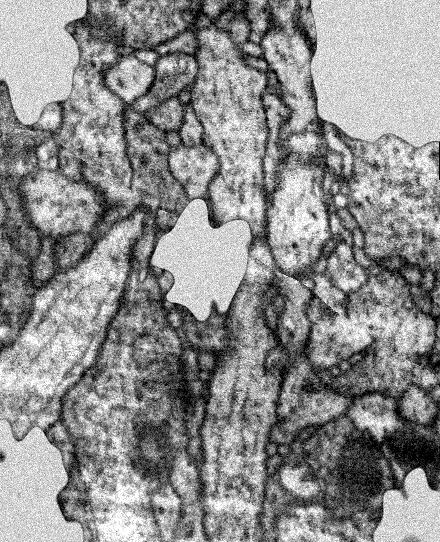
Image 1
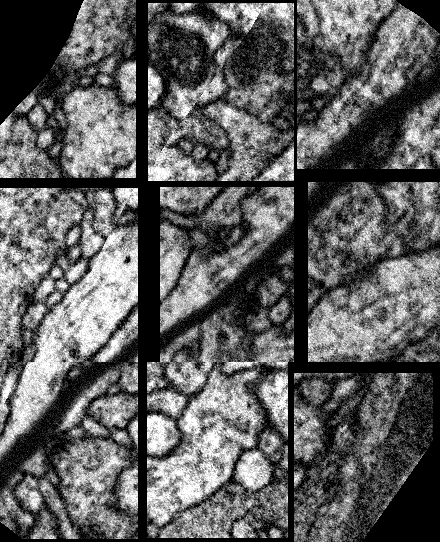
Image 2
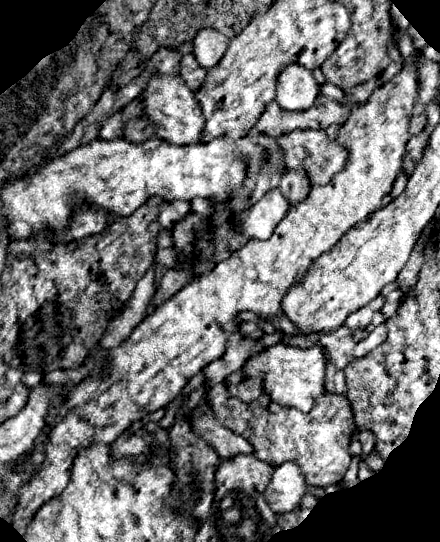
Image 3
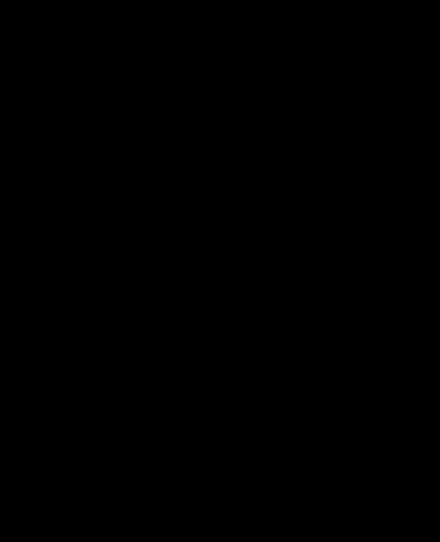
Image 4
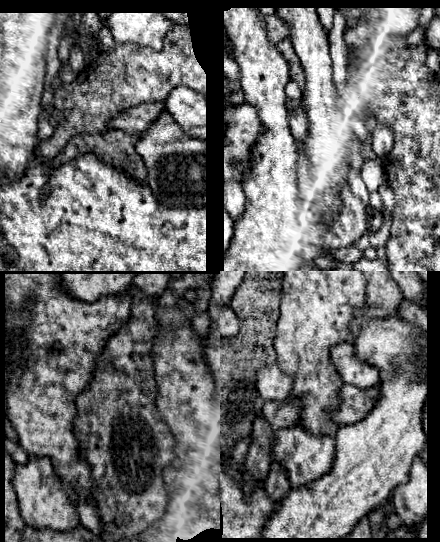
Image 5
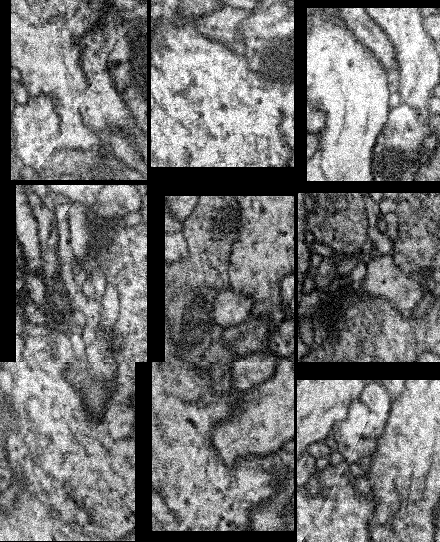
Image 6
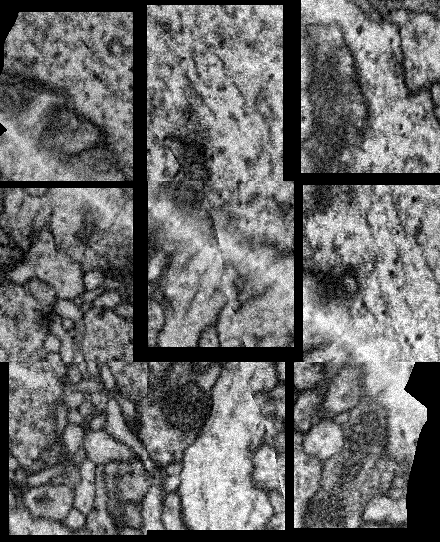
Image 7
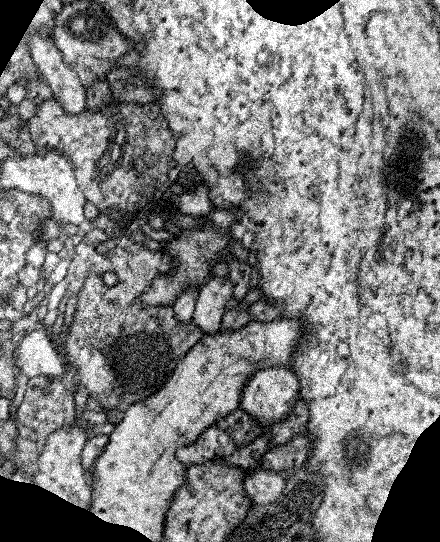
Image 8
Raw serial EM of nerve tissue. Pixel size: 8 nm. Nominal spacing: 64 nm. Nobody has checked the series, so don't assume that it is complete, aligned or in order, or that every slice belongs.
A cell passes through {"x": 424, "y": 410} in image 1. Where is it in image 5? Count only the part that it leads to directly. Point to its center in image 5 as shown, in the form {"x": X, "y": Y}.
{"x": 197, "y": 118}

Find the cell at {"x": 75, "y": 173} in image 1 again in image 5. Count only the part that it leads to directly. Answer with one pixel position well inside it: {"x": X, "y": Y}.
{"x": 283, "y": 416}

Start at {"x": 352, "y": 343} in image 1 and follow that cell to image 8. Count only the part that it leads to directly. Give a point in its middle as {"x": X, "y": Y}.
{"x": 50, "y": 175}

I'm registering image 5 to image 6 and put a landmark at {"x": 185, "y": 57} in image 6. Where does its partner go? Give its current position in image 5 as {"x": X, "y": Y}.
{"x": 89, "y": 176}

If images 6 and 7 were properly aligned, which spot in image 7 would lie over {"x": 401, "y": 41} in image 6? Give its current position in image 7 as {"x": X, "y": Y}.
{"x": 161, "y": 525}

